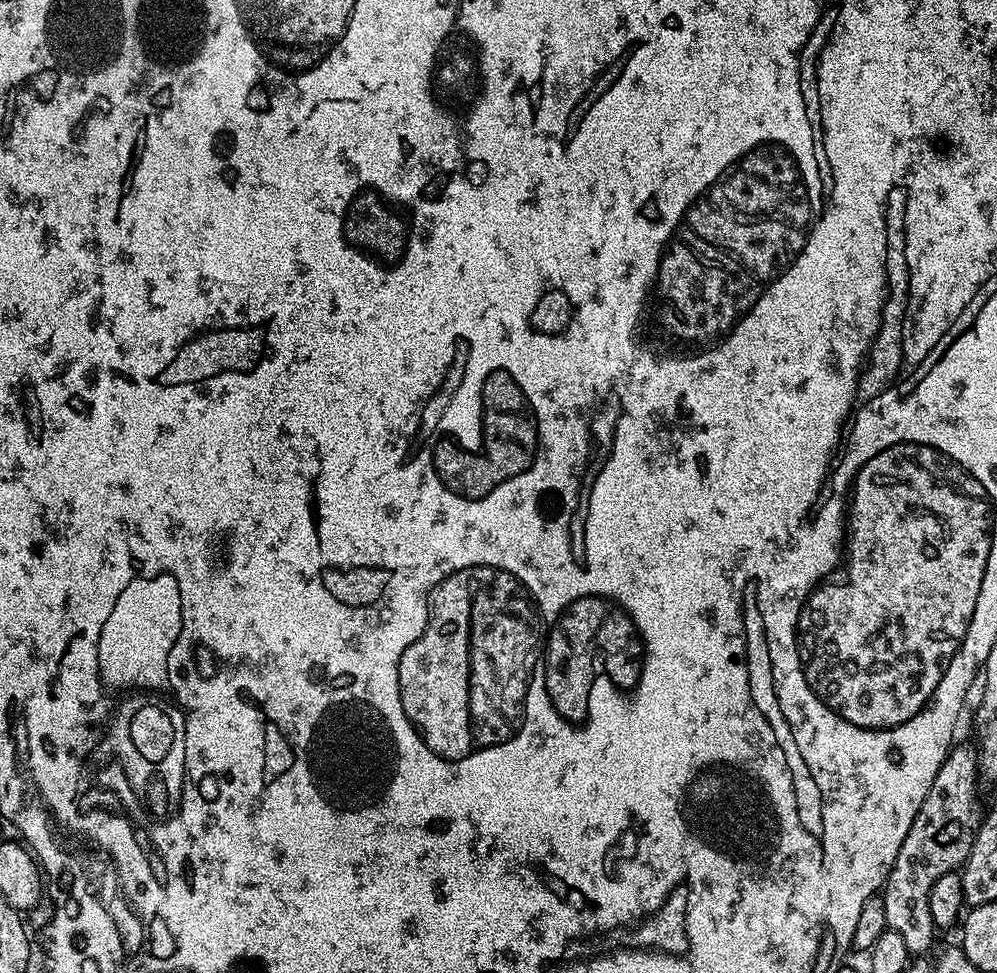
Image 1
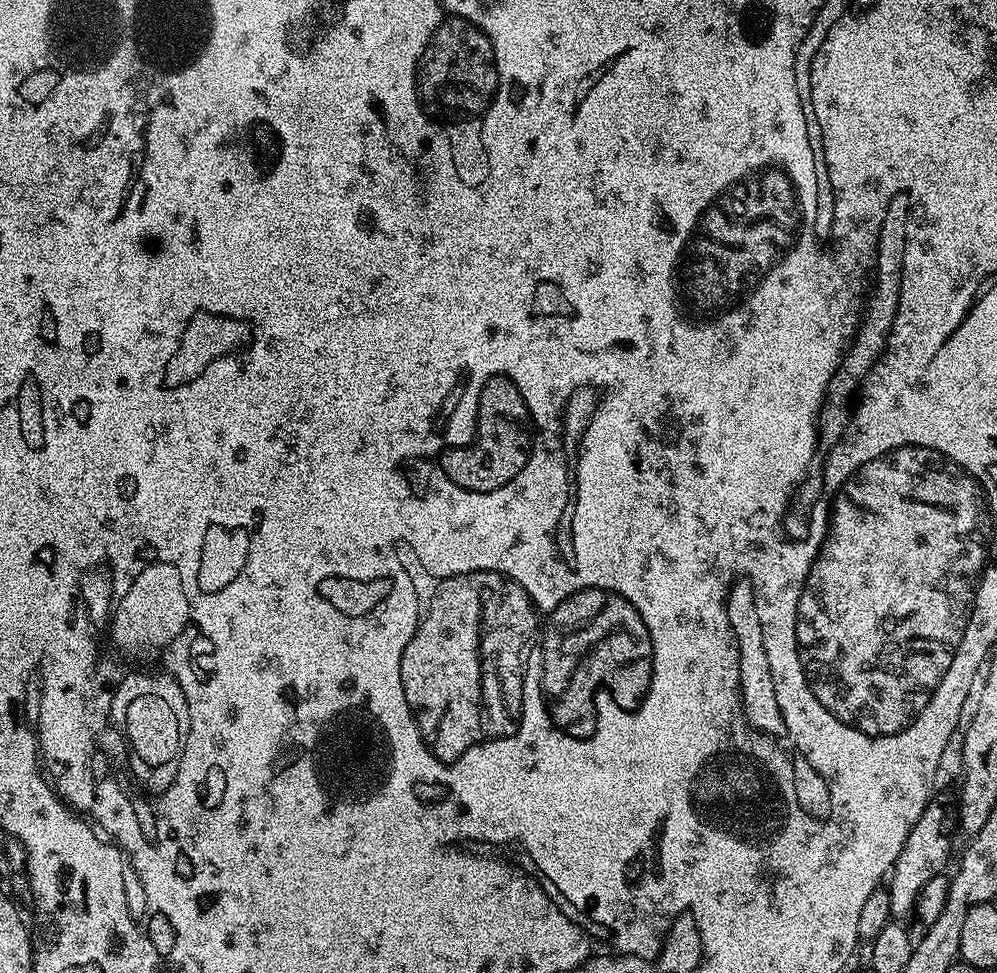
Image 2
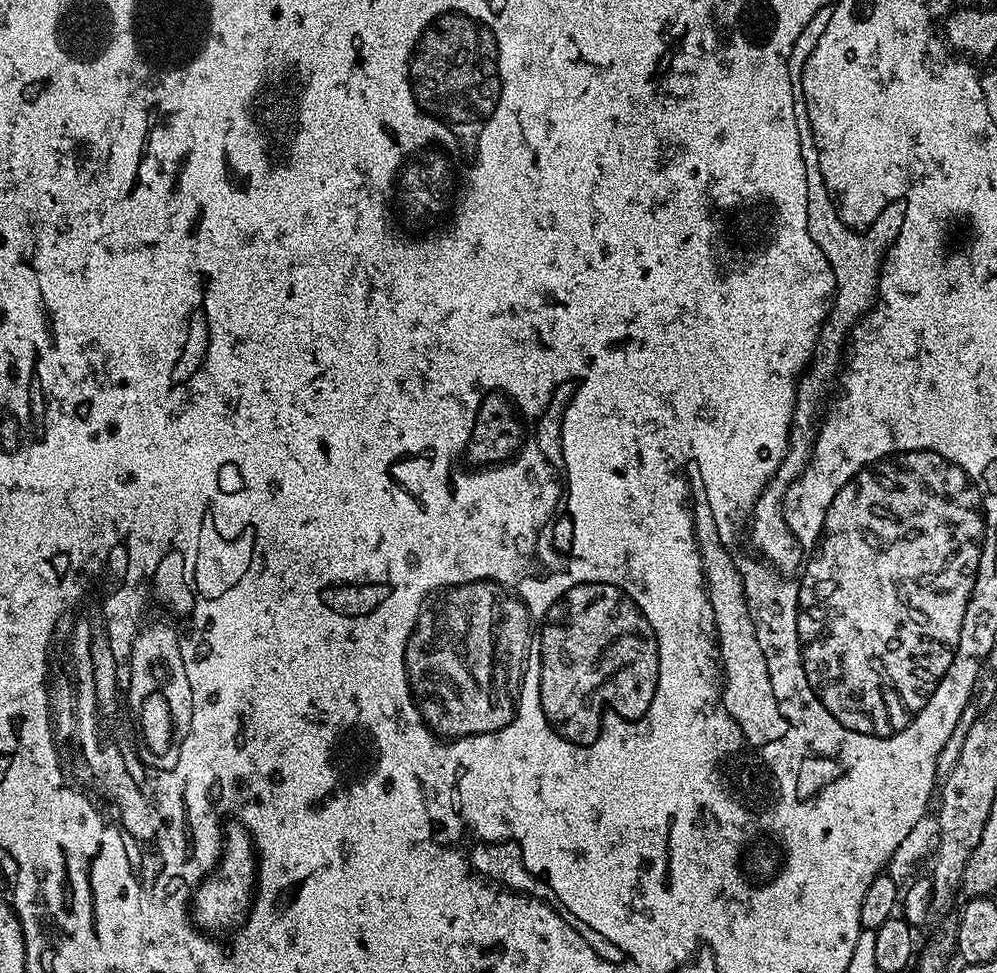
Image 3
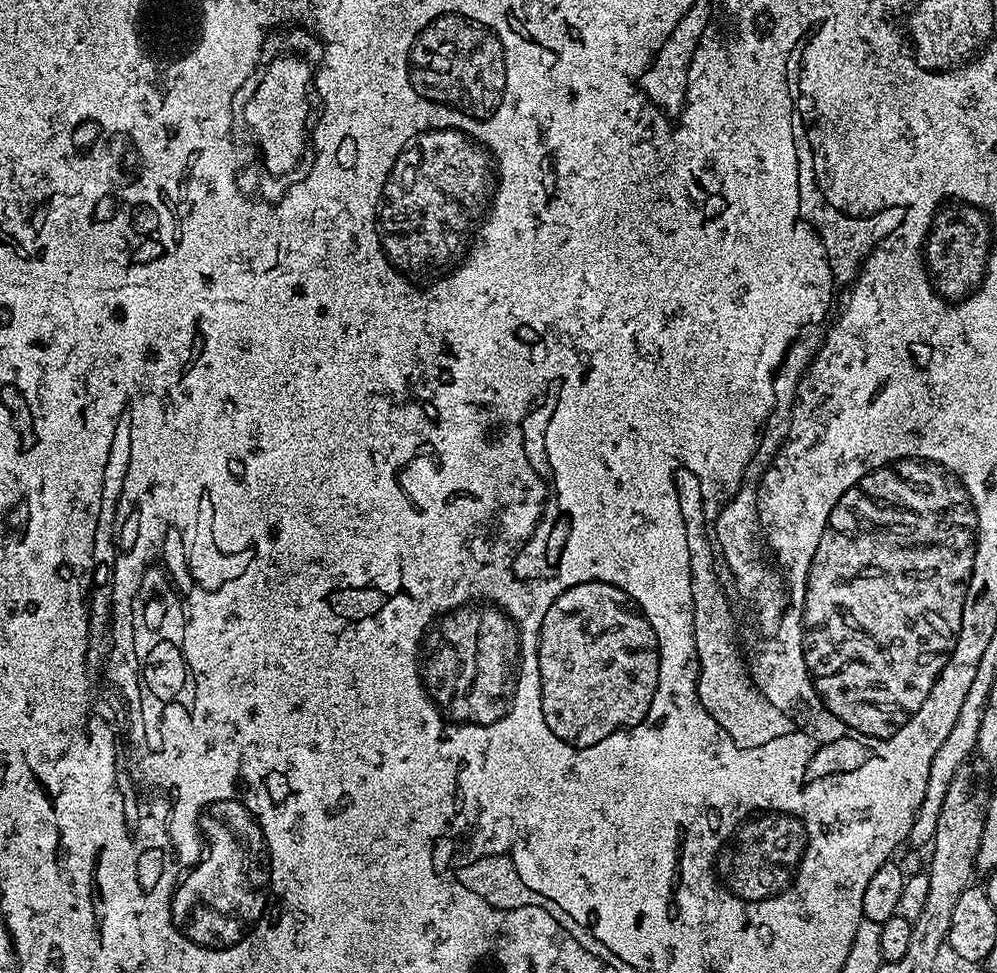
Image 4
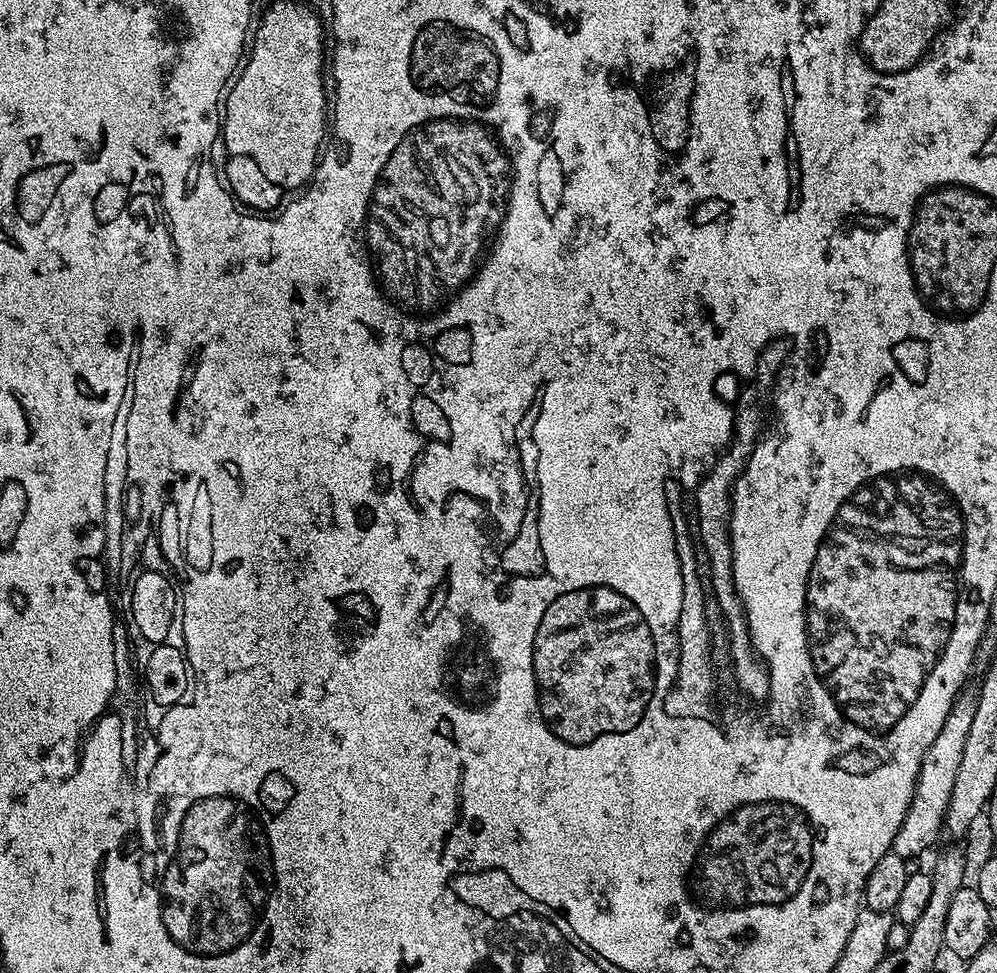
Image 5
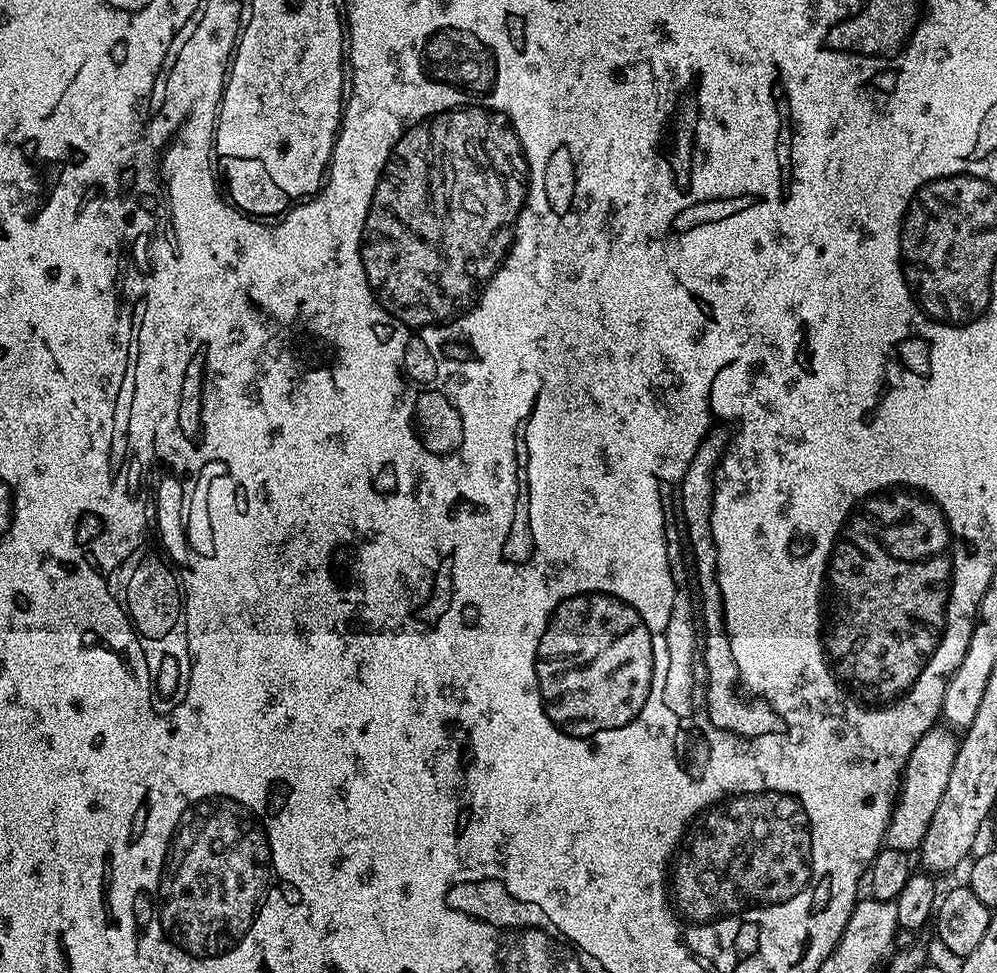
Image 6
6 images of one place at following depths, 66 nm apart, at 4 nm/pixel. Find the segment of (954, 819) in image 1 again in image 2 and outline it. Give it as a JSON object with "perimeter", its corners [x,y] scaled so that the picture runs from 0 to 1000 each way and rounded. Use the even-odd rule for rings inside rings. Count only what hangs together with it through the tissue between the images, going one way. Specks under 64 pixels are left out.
{"perimeter":[[[939,824],[932,825],[927,831],[927,836],[921,841],[921,845],[917,849],[917,853],[913,853],[913,857],[909,861],[909,865],[905,869],[905,878],[901,878],[899,888],[893,897],[893,903],[890,905],[889,914],[892,919],[894,940],[899,943],[907,943],[903,941],[916,940],[919,931],[919,920],[925,911],[929,911],[929,906],[933,906],[933,902],[944,899],[948,895],[947,891],[951,888],[951,883],[955,880],[955,851],[957,855],[957,847],[951,844],[951,835],[945,827]]]}

